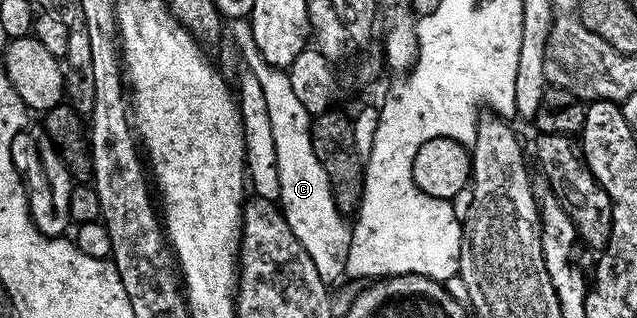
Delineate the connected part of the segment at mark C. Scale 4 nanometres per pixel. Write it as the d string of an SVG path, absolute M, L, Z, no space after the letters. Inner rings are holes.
M250 18L232 19L229 27L231 39L243 58L242 62L251 67L257 75L265 93L266 108L269 109L273 141L276 145L277 174L280 178L280 195L277 203L282 208L297 241L301 241L305 253L313 257L313 265L317 265L317 273L321 273L323 282L328 285L334 284L334 279L342 280L345 275L345 261L349 257L351 244L351 227L335 203L335 194L331 192L327 170L321 165L321 161L317 161L317 153L311 140L313 115L293 93L288 72L284 68L269 65L269 61L261 57L261 49L257 49L257 41L253 41Z

